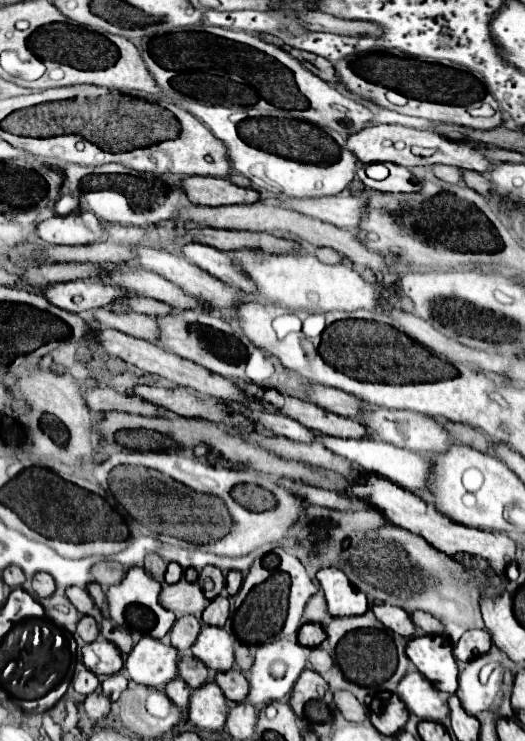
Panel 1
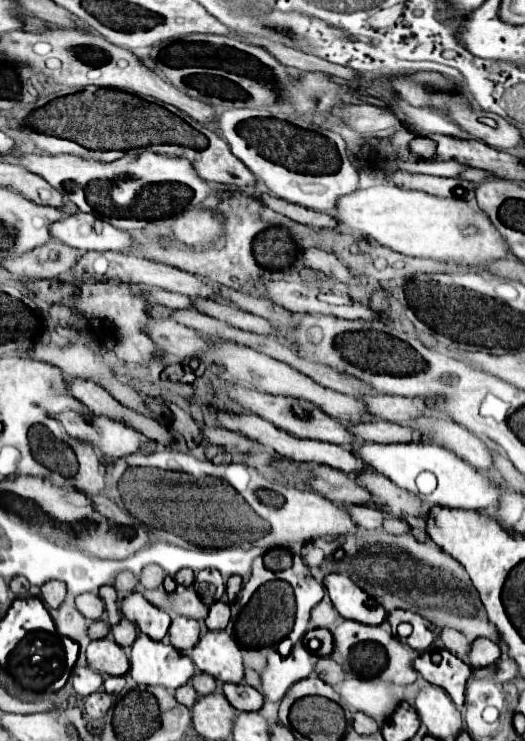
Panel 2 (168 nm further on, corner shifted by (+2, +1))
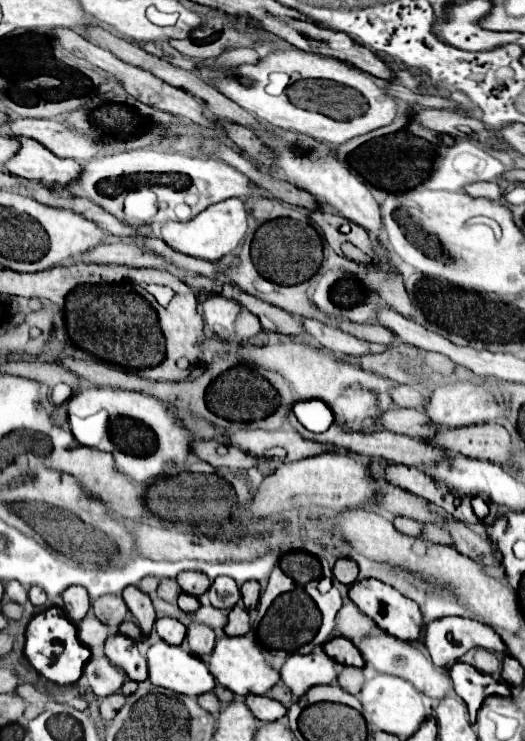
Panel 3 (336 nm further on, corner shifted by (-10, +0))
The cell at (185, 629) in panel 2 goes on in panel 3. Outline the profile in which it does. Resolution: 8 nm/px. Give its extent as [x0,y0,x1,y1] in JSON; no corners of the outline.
[188,623,214,655]

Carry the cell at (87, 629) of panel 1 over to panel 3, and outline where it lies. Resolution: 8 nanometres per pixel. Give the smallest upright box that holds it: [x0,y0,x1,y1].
[120,621,144,641]

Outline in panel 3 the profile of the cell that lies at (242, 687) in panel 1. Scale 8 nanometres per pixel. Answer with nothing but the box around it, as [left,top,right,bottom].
[246,695,286,721]

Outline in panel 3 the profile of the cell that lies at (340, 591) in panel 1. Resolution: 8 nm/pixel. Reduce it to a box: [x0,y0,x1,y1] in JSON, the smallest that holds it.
[350,579,424,643]

